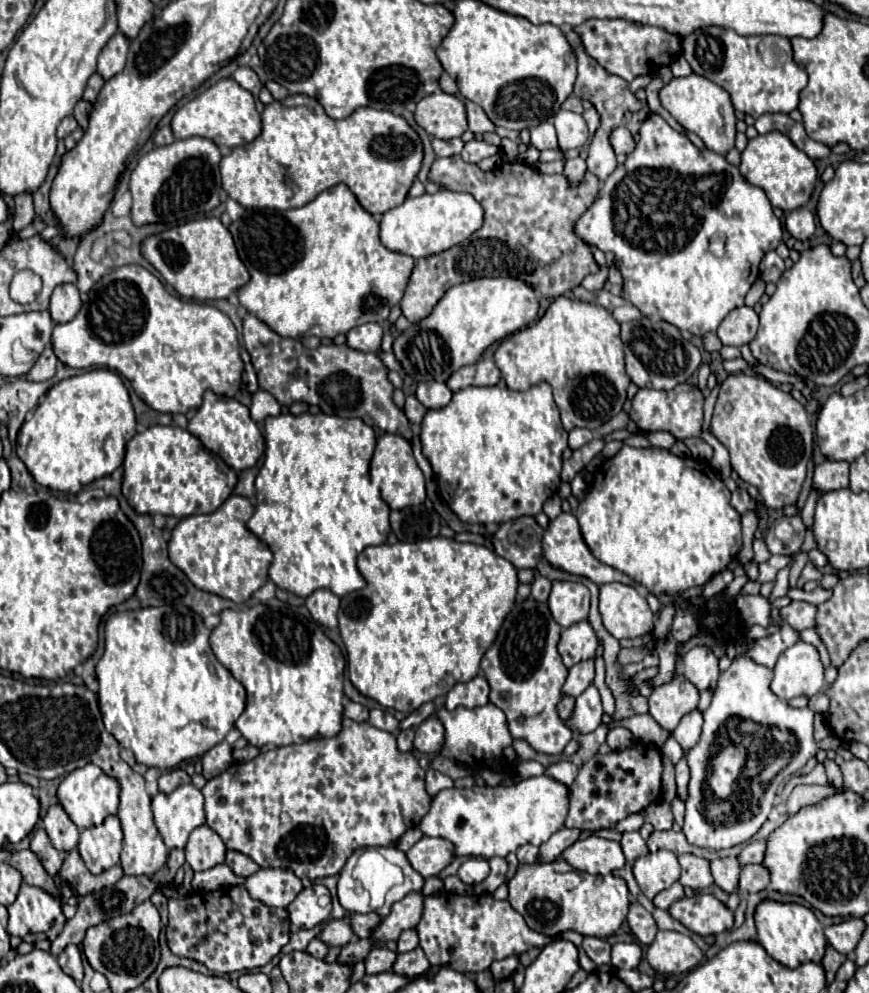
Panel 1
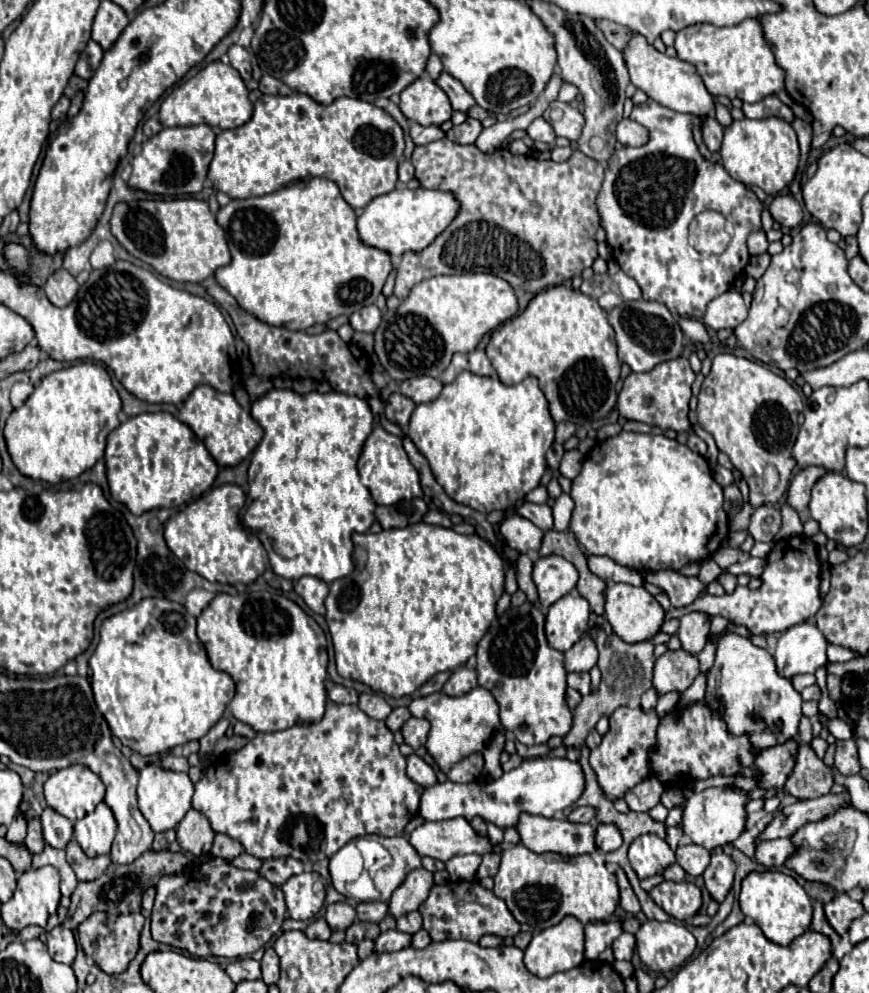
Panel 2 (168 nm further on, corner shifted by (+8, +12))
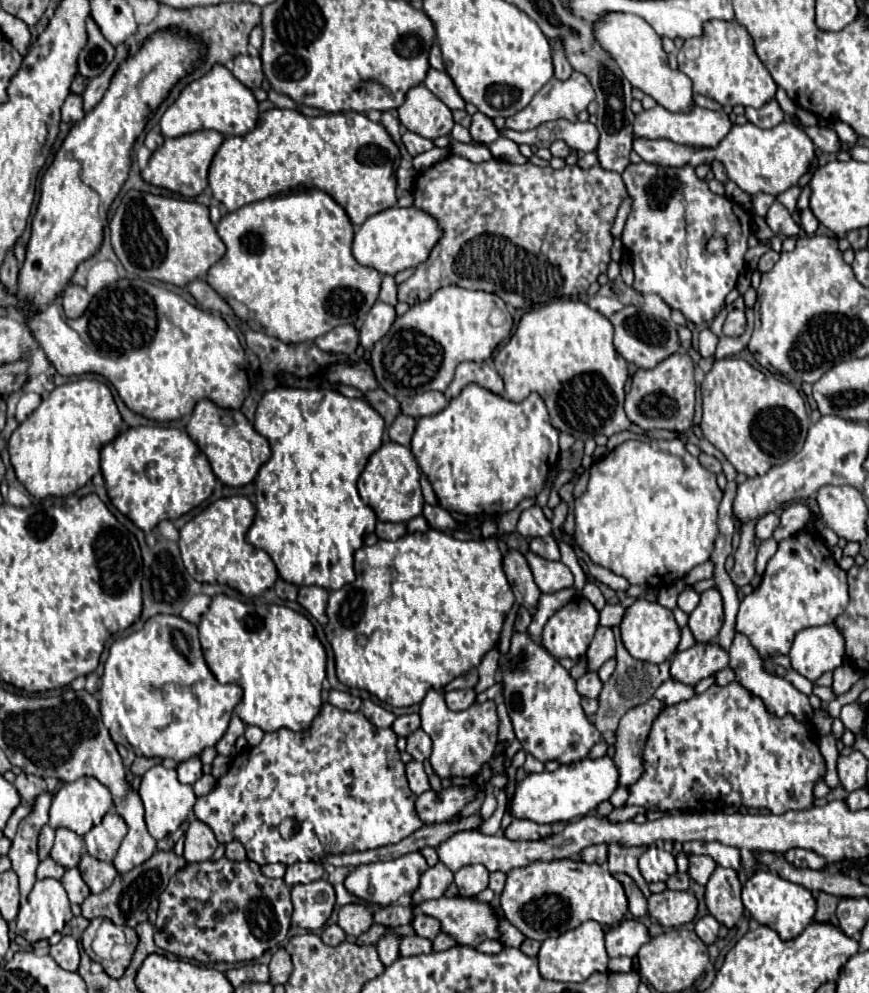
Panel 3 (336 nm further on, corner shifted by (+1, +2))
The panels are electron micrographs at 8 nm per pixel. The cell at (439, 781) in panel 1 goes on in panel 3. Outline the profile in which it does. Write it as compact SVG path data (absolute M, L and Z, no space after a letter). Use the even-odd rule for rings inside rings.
M419 761L407 763L407 779L409 779L411 791L417 793L417 795L421 795L421 793L425 793L425 791L431 789L429 777L427 777L427 773L423 769L423 763L419 763Z

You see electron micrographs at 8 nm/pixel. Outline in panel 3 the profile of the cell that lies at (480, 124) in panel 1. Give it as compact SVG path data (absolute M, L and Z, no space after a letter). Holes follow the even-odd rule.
M429 69L427 75L429 77L423 81L425 87L429 87L429 91L433 91L449 109L465 109L463 97L459 95L459 91L455 89L451 77L445 71Z

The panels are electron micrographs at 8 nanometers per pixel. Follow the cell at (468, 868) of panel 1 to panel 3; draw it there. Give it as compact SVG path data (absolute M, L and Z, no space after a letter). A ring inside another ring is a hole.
M467 865L455 873L455 885L461 897L475 897L487 887L489 871L483 865Z

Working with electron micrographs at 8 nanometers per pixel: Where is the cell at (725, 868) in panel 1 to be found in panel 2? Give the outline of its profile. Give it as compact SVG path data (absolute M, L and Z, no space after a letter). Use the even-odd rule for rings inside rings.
M714 849L712 861L702 877L704 877L704 885L710 893L710 897L716 903L722 903L726 899L728 891L732 889L734 871L736 871L736 865L734 865L732 857L728 857L722 849Z

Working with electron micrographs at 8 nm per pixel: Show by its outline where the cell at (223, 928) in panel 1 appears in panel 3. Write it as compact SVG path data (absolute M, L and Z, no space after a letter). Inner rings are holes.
M219 859L215 863L211 861L203 861L203 863L187 863L187 867L183 871L179 871L177 875L171 877L167 889L159 895L159 911L157 911L157 921L155 921L155 945L173 953L173 955L179 955L179 957L187 957L187 959L195 959L203 965L213 965L213 963L219 963L219 961L225 961L225 963L243 963L243 961L253 961L257 957L261 957L267 949L273 949L273 947L281 947L281 943L285 941L287 937L287 931L289 931L289 923L291 923L291 897L289 897L289 887L285 885L283 879L267 879L261 875L259 871L259 865L253 863L253 861L243 861L243 863L233 863L229 859Z

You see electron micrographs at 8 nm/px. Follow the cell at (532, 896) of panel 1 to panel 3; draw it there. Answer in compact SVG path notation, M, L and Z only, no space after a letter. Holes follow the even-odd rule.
M553 859L511 869L499 897L499 907L505 919L525 937L545 941L547 937L557 937L589 919L601 925L619 923L627 913L627 897L623 885L607 871L607 865L583 863L575 859Z

